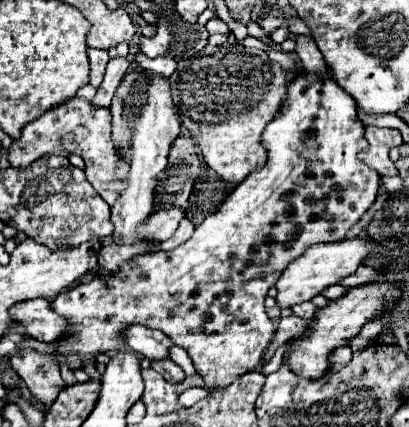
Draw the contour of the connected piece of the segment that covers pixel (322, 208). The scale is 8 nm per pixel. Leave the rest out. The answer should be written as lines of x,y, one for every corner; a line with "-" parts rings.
299,75
289,85
283,109
263,131
263,145
269,151
267,163
261,169
251,171
225,199
219,211
203,219
191,239
173,251
139,255
123,265
117,275
81,283
55,297
51,307
75,325
73,335
59,341
59,347
53,353
55,361
65,361
71,369
81,367
83,361
89,361
99,353
121,349
121,331
127,325
141,323
151,329
161,329
175,345
183,347
197,373
203,377
205,387
191,387
179,395
183,407
191,407
217,389
225,389
237,377
259,369
263,353
275,337
275,323
269,319
263,305
267,291
277,283
283,269
301,257
305,249
315,243
339,241
375,203
381,175
357,157
357,153
367,147
364,133
365,125
358,117
357,103
331,79
331,75

